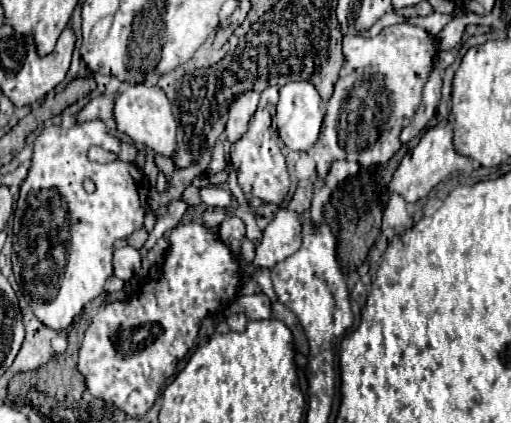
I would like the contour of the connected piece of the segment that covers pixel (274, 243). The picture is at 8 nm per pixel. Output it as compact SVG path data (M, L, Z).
M279 209L273 221L263 231L263 239L255 255L255 265L271 269L275 263L293 255L297 247L301 247L299 213L291 209Z

